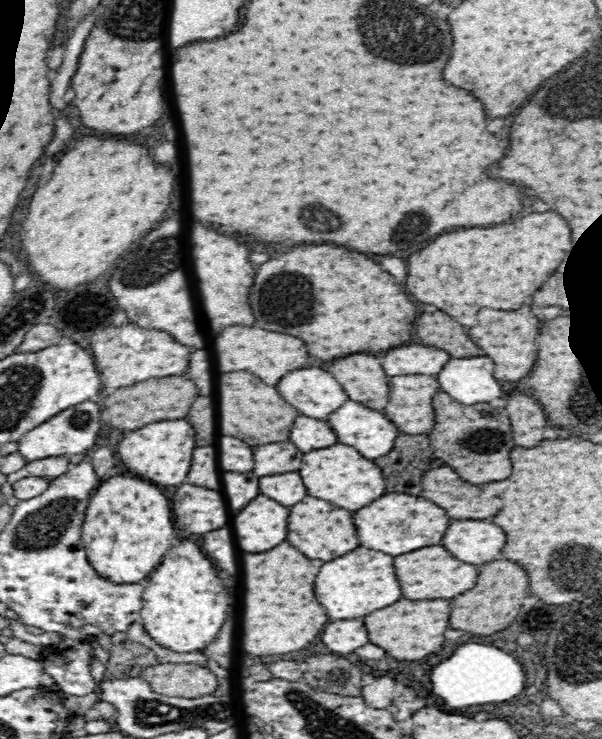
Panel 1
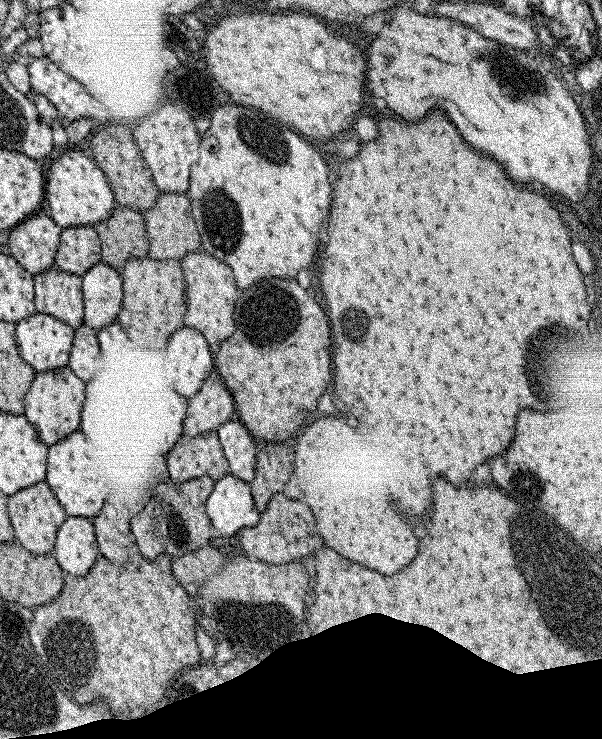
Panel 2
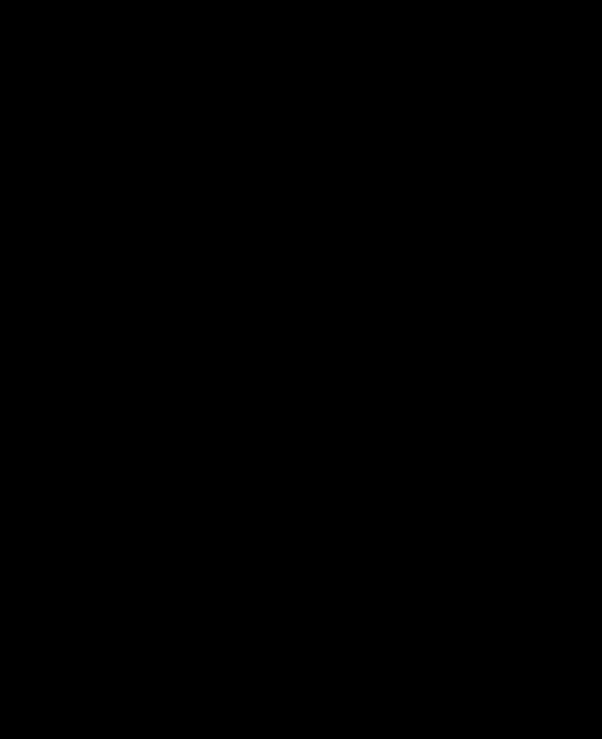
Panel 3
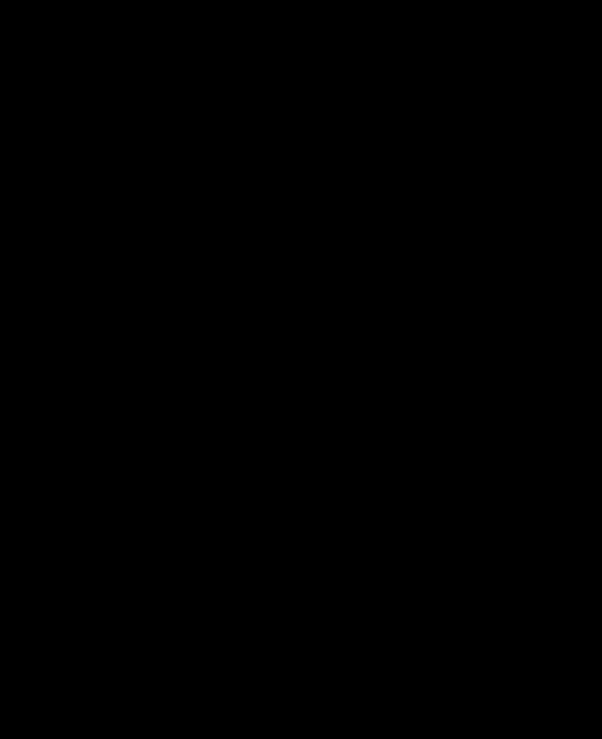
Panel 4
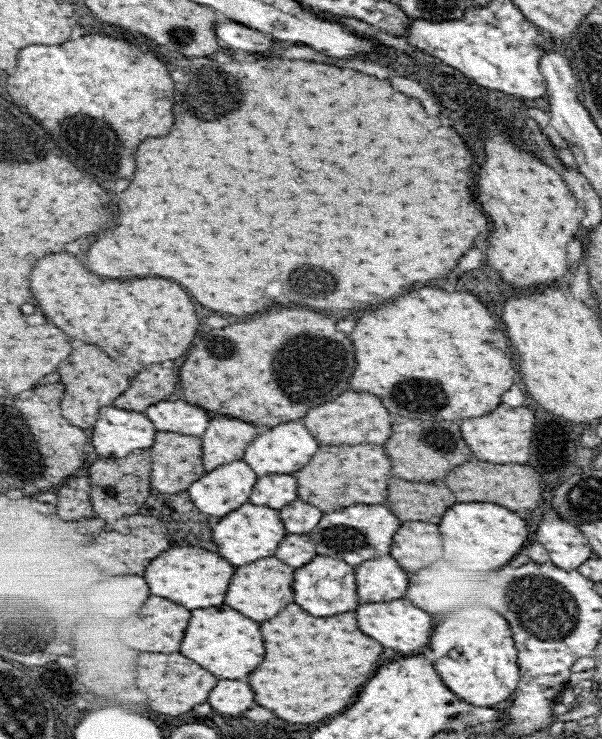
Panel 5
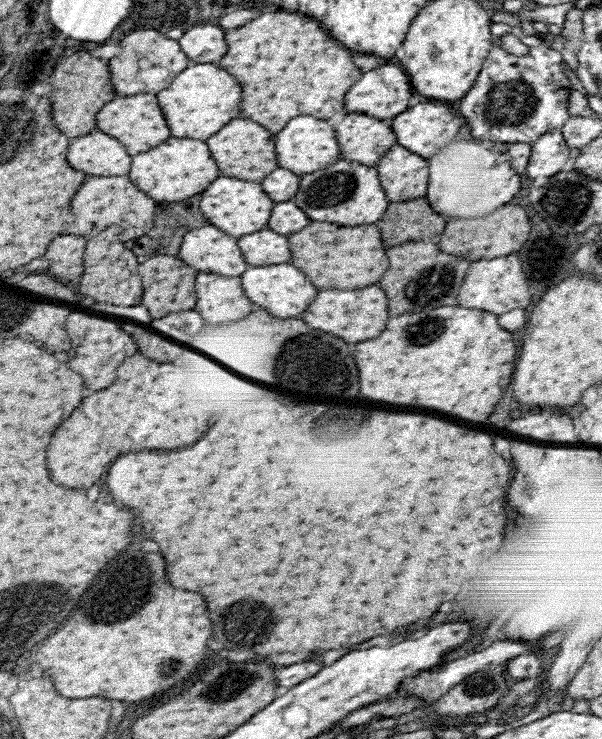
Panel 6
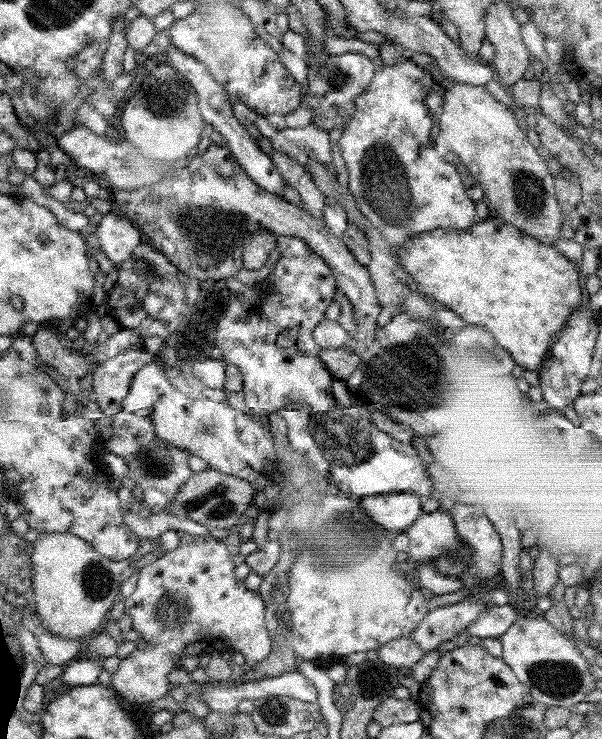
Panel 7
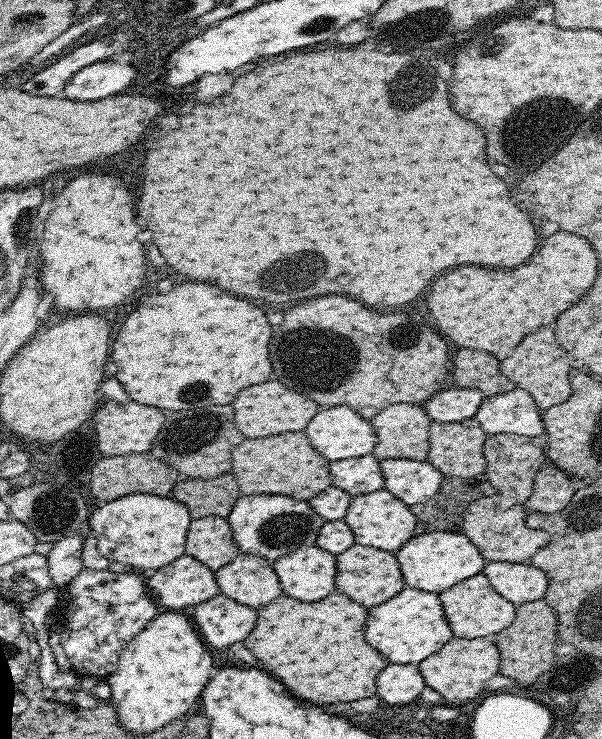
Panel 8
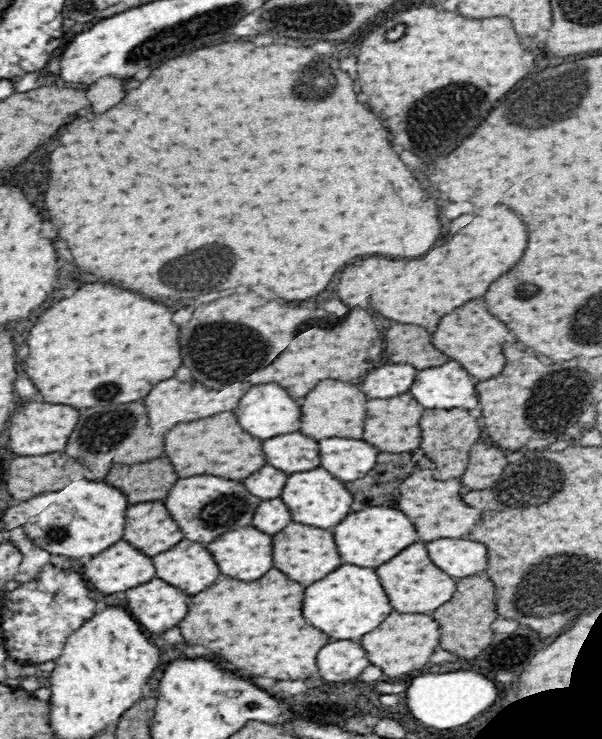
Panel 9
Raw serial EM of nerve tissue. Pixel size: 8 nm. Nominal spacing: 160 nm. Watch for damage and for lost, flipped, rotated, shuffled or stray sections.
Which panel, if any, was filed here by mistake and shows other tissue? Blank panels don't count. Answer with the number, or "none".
7

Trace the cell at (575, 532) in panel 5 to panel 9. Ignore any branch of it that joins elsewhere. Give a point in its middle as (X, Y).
(4, 562)

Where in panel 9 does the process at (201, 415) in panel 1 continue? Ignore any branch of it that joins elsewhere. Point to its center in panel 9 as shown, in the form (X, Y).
(140, 482)

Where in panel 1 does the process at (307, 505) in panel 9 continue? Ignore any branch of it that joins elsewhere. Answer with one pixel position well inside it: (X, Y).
(338, 474)

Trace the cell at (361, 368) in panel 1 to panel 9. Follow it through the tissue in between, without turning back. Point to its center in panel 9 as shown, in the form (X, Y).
(336, 409)

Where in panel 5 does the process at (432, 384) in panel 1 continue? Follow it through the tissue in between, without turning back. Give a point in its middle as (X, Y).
(176, 461)

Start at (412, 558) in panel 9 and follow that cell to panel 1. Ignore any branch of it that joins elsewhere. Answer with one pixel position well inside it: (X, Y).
(429, 574)

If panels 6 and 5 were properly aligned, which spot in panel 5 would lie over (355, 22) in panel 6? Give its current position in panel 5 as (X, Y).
(388, 702)

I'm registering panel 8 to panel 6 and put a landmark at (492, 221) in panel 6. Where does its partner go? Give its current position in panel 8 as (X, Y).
(130, 486)

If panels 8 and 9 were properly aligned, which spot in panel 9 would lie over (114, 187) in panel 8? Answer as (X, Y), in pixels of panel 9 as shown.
(25, 184)

